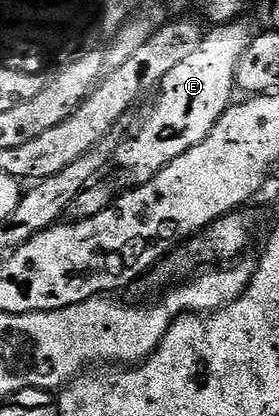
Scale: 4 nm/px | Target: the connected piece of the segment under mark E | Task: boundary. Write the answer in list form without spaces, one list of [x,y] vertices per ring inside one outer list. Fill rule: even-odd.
[[[237,19],[228,25],[209,28],[204,41],[198,43],[198,51],[191,53],[164,77],[155,94],[156,102],[136,137],[117,144],[114,165],[132,180],[133,186],[145,185],[162,171],[162,167],[174,163],[178,155],[186,155],[190,147],[198,147],[198,143],[210,135],[228,106],[233,104],[232,93],[237,92],[236,72],[254,36],[253,30],[248,30],[243,23]]]

